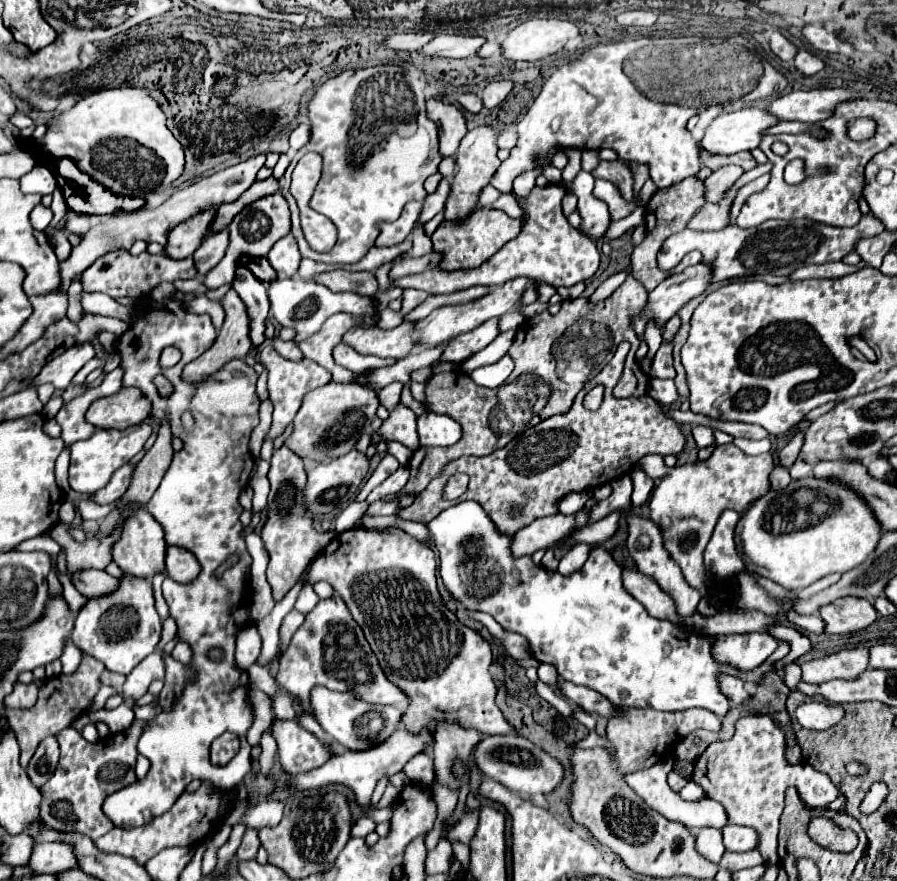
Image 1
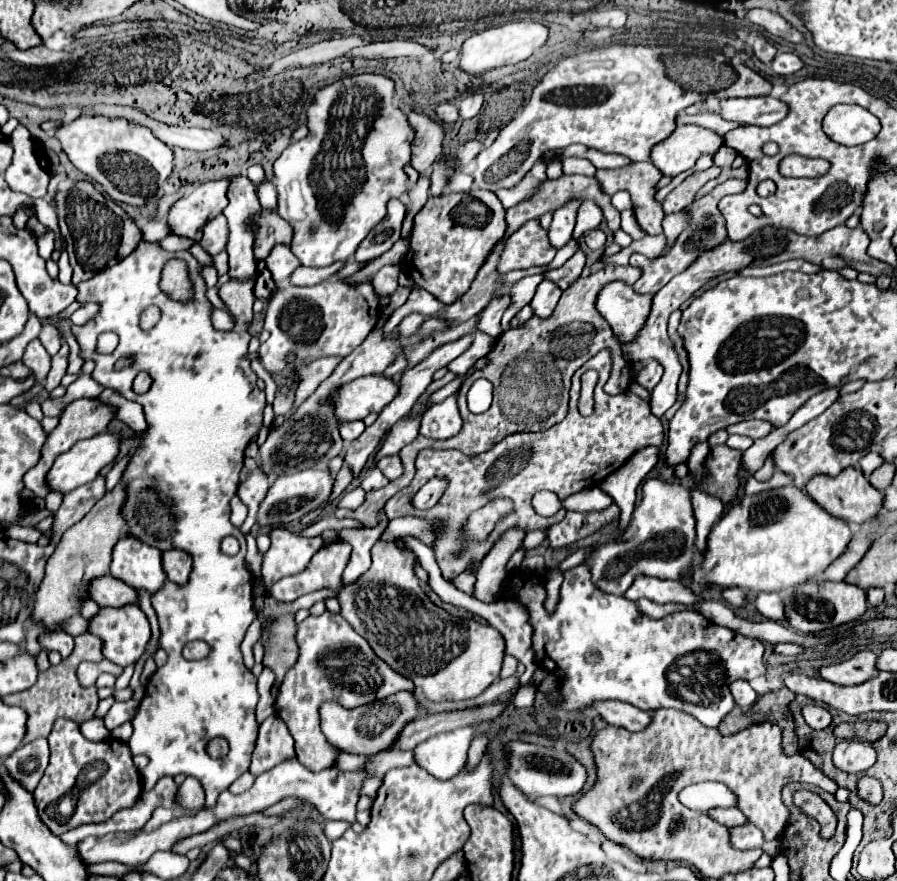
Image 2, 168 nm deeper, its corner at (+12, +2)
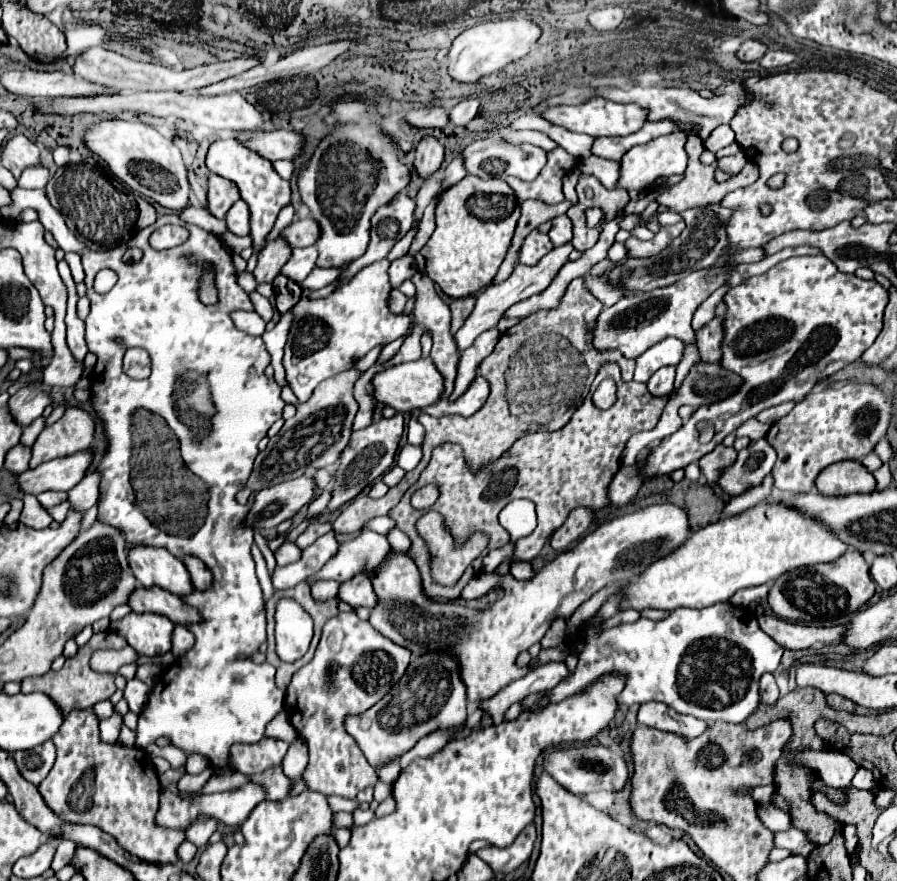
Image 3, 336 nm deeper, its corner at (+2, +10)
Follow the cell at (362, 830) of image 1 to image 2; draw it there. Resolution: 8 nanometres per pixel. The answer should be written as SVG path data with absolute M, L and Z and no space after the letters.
M326 822L324 824L324 832L330 840L338 840L348 828L350 828L350 824L344 824L344 822Z

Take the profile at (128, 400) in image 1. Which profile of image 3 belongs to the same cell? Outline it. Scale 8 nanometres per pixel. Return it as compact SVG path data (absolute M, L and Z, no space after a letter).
M70 406L58 422L46 426L36 438L32 446L30 466L36 468L42 462L68 456L78 450L86 450L94 440L94 432L94 416L82 406Z

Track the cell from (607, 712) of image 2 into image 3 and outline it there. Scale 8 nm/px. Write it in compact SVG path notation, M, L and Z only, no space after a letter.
M644 702L638 708L638 724L644 724L648 728L658 728L664 732L682 734L684 738L698 736L702 734L702 730L706 730L706 722L694 716L678 714L676 710L658 702Z

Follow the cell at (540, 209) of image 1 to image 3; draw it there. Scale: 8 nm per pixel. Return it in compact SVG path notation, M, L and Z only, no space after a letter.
M536 228L534 232L528 234L528 238L524 240L524 244L520 248L520 262L532 266L534 262L538 262L538 258L546 256L552 248L554 248L554 244L550 242L548 234L544 234Z

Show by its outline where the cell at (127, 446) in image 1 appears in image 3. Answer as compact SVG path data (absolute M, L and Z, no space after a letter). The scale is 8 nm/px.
M80 450L76 454L44 462L42 466L28 470L18 478L18 484L28 494L40 494L46 490L72 490L88 472L94 460L94 450Z

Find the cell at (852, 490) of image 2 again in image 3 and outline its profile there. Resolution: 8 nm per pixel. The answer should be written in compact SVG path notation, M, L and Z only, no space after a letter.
M838 462L828 466L818 476L816 488L824 496L846 496L846 494L870 494L876 490L876 480L872 472L860 462Z

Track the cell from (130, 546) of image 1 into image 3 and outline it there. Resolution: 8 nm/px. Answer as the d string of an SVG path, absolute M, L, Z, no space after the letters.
M134 544L128 550L128 562L134 578L146 588L158 584L160 588L178 596L188 594L192 590L186 566L166 548Z

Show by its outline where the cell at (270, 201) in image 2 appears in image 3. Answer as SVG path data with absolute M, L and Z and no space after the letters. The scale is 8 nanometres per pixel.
M288 204L288 206L284 206L284 208L280 210L278 220L276 220L276 226L274 226L274 234L270 236L270 240L276 240L276 238L278 238L280 230L286 228L286 226L292 222L292 216L294 216L294 208L292 208L292 204Z

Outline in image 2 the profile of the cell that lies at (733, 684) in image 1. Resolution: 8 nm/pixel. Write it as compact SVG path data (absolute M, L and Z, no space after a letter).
M744 680L732 682L732 684L730 684L730 690L732 690L734 700L736 700L736 704L738 704L740 708L750 708L750 706L758 700L758 694L756 694L756 692L750 688L750 684L744 682Z

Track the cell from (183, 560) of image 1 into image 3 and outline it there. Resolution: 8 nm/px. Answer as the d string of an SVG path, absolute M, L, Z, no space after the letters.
M190 554L184 556L182 562L184 562L186 570L190 572L192 586L194 586L196 590L206 590L206 588L210 586L210 582L212 582L212 574L210 574L210 570L204 566L204 562L198 560L196 556L190 556Z

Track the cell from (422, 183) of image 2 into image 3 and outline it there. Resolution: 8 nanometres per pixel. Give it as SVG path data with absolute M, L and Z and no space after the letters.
M412 226L410 228L410 232L390 250L390 254L388 254L388 260L396 260L396 258L402 258L402 256L406 256L408 254L408 250L410 250L410 244L412 244L412 240L416 238L416 234L418 234L418 226Z

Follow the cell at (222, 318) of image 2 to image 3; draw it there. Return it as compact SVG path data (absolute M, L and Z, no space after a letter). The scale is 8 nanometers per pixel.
M234 310L230 314L232 322L236 324L238 330L244 330L252 336L262 336L264 334L264 328L266 328L266 322L256 314L256 312L244 312L244 310Z

